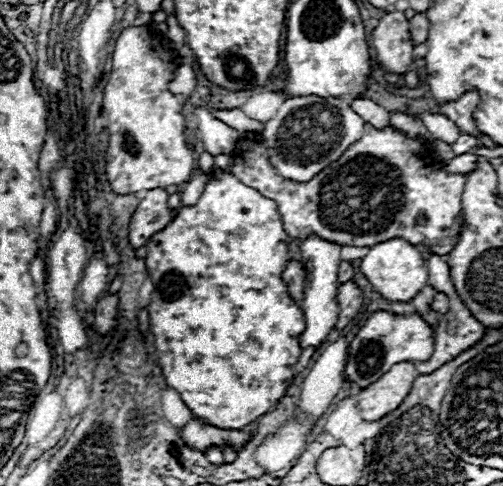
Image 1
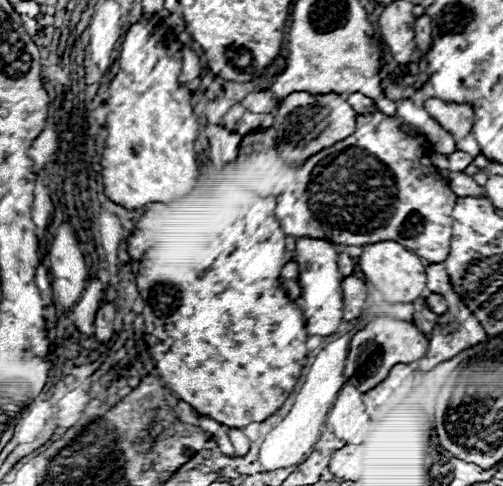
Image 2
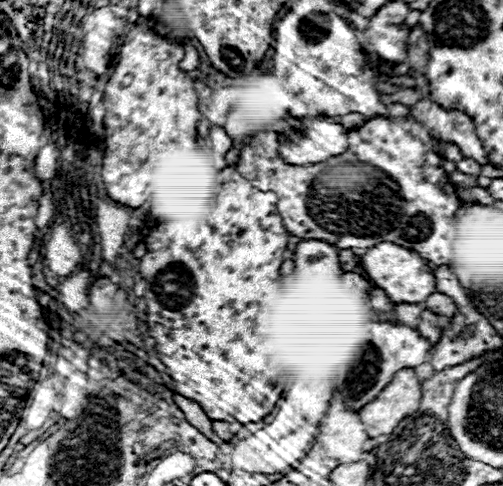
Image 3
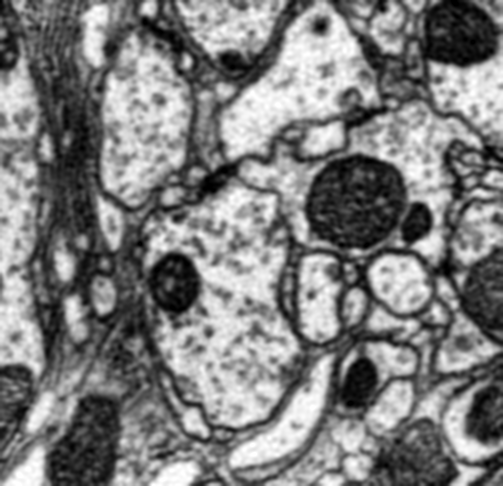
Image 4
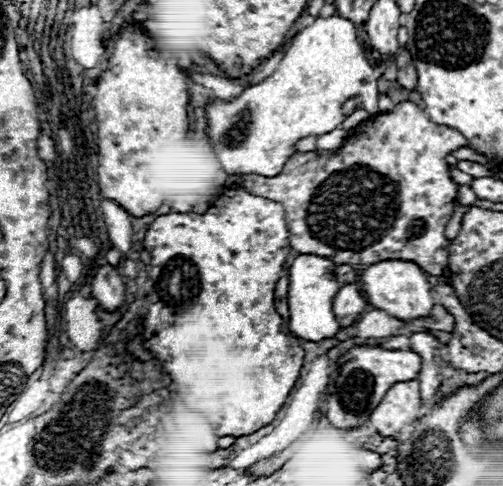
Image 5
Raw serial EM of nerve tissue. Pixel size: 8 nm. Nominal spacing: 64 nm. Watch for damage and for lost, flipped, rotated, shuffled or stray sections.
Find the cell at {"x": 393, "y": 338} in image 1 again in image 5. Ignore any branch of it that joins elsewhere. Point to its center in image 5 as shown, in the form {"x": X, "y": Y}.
{"x": 366, "y": 371}

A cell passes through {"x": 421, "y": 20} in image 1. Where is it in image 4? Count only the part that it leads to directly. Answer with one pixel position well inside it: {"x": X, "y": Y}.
{"x": 415, "y": 64}

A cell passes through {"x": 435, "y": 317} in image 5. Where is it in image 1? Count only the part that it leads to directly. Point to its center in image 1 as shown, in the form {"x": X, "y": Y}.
{"x": 440, "y": 304}

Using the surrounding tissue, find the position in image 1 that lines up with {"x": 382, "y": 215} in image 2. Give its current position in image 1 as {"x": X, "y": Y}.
{"x": 389, "y": 216}

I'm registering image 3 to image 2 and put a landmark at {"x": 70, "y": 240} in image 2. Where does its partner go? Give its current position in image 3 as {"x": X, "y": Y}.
{"x": 69, "y": 235}

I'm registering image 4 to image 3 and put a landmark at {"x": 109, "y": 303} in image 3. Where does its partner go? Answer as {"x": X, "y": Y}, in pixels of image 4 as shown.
{"x": 111, "y": 311}

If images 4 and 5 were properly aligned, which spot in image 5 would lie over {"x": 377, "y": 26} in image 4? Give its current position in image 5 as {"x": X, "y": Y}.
{"x": 376, "y": 27}

